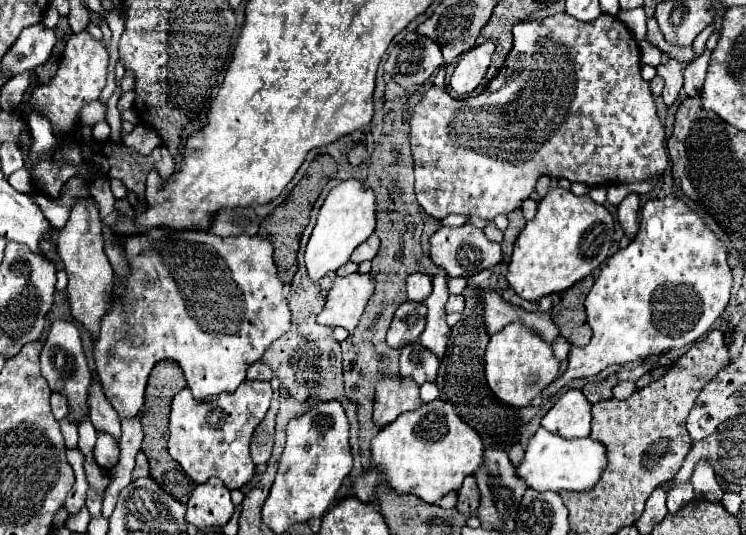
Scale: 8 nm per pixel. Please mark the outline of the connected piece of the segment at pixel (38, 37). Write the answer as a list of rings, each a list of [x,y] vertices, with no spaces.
[[[44,24],[28,26],[22,30],[14,46],[6,52],[2,68],[14,74],[22,74],[36,66],[42,66],[50,58],[54,44],[56,44],[54,30],[46,28]]]

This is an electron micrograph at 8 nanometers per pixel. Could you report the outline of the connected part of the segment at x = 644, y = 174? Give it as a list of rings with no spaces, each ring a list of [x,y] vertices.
[[[554,14],[544,20],[526,20],[514,26],[514,46],[504,62],[504,66],[498,70],[494,80],[488,84],[488,88],[480,96],[470,96],[466,100],[454,100],[446,88],[432,86],[426,96],[418,102],[414,108],[412,120],[410,120],[410,150],[414,158],[414,176],[416,176],[416,198],[418,204],[424,208],[426,214],[430,214],[436,220],[446,218],[448,214],[466,214],[474,216],[478,214],[484,220],[494,220],[498,214],[508,214],[516,210],[536,188],[536,182],[540,176],[552,176],[556,180],[566,178],[570,182],[580,182],[586,186],[612,186],[612,184],[626,184],[626,182],[640,182],[648,180],[656,174],[662,174],[668,164],[666,144],[664,144],[664,126],[660,128],[660,120],[656,116],[656,104],[654,96],[650,92],[650,82],[644,82],[640,76],[640,50],[632,36],[632,32],[626,28],[624,22],[620,22],[616,16],[602,14],[592,24],[584,24],[570,14]]]

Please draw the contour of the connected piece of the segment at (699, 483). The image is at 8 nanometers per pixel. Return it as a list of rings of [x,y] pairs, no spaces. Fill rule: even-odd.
[[[700,460],[700,464],[696,464],[696,468],[694,468],[690,482],[694,484],[696,498],[706,498],[706,500],[714,500],[714,502],[722,500],[724,492],[720,488],[720,484],[716,482],[716,474],[714,474],[714,468],[710,466],[710,462]]]

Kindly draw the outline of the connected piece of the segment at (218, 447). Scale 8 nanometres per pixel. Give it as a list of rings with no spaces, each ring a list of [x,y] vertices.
[[[258,380],[242,382],[236,392],[224,392],[210,400],[196,400],[188,388],[180,390],[172,400],[168,454],[196,484],[218,476],[228,490],[242,488],[256,472],[256,466],[250,458],[250,440],[270,408],[270,398],[270,384]]]

